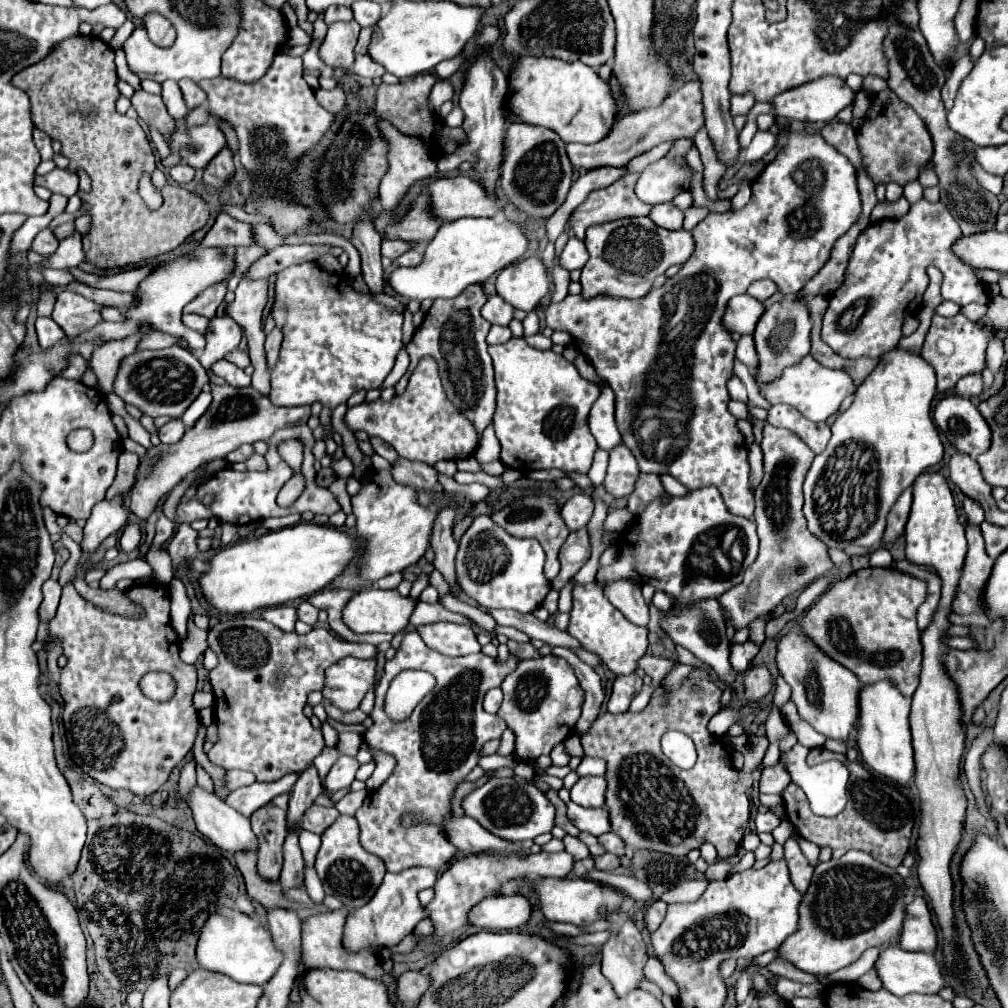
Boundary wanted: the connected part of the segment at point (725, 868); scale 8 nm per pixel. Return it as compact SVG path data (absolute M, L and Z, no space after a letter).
M719 860L710 865L704 873L708 881L723 880L728 876L728 872L732 869L732 864L728 860Z

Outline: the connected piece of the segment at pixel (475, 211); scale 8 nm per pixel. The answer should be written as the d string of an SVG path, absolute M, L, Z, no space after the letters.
M456 174L444 176L428 186L428 196L432 196L434 214L442 222L458 220L464 216L488 218L504 210L496 196L490 196L488 190L470 176Z

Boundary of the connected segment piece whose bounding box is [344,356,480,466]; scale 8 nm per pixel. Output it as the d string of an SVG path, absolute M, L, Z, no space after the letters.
M424 356L414 374L410 376L408 388L402 394L392 396L390 400L374 400L374 402L362 402L354 408L348 408L346 414L346 424L350 426L352 432L356 430L366 430L370 436L378 436L384 442L392 444L392 448L398 452L398 456L402 458L410 458L410 460L420 460L426 462L430 466L434 466L438 460L460 460L460 458L468 458L476 452L480 436L476 432L476 428L470 424L470 420L466 416L462 416L462 412L448 400L444 386L440 386L440 376L438 376L438 364L434 358Z

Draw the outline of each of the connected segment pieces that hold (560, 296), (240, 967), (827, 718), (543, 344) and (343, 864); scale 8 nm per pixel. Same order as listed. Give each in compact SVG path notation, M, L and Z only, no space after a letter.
M558 264L554 266L554 284L556 284L556 292L552 296L552 302L560 302L568 296L568 282L570 282L570 274L566 274L564 268L560 268Z
M216 908L216 912L210 914L200 932L196 954L202 968L232 976L236 982L260 986L276 974L284 960L284 954L274 946L272 934L258 920L232 908Z
M796 624L776 646L776 666L786 684L792 688L792 702L798 714L808 720L820 734L836 740L848 740L850 732L856 730L858 720L858 692L860 680L836 660L830 660L808 636L802 634Z
M537 333L533 336L525 337L526 342L529 346L533 348L540 349L540 350L548 350L551 349L553 346L552 340L542 333Z
M340 814L336 818L336 822L332 826L328 826L326 832L322 834L322 844L316 854L314 866L318 870L318 876L324 884L326 894L336 896L338 900L344 902L344 906L366 904L374 896L374 892L378 890L378 886L386 874L384 862L360 846L356 818L346 816L346 814Z

